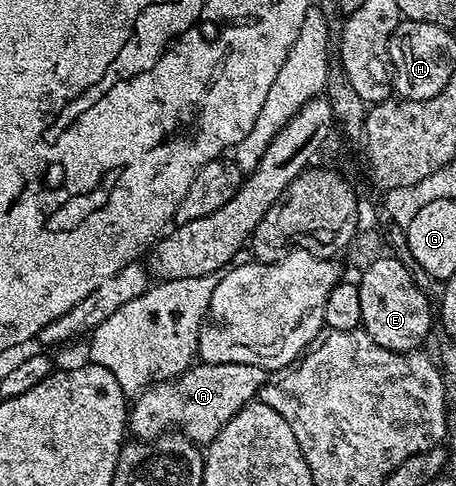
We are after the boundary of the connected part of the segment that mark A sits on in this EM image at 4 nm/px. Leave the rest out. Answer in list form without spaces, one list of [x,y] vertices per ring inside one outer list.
[[[203,362],[193,363],[188,371],[177,376],[175,380],[165,380],[162,384],[153,384],[151,388],[144,389],[131,401],[128,414],[128,427],[131,435],[137,441],[151,442],[158,436],[165,435],[169,430],[179,430],[197,446],[211,444],[213,438],[242,410],[260,395],[260,387],[266,379],[265,369],[258,366],[246,366],[238,362],[226,362],[225,364],[205,364]]]

